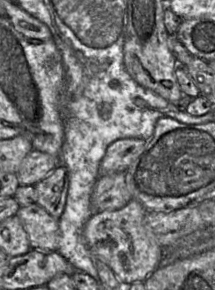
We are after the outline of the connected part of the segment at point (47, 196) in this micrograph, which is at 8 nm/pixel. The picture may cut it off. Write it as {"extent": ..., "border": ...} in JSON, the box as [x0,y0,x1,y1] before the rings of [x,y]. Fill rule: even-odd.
{"extent":[34,164,69,221],"border":[[[60,164],[34,186],[37,193],[37,204],[57,221],[65,209],[69,183],[68,170],[63,164]]]}

